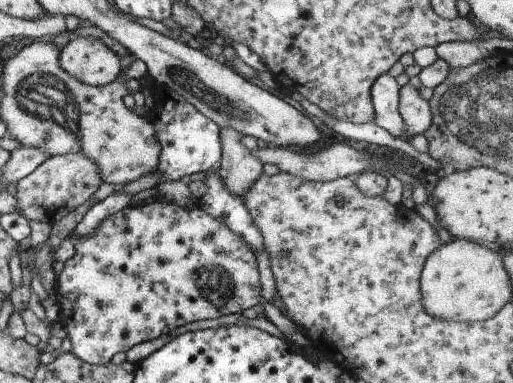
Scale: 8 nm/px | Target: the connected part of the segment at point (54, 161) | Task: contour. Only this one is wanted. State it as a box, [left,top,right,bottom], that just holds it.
[17,153,101,226]

